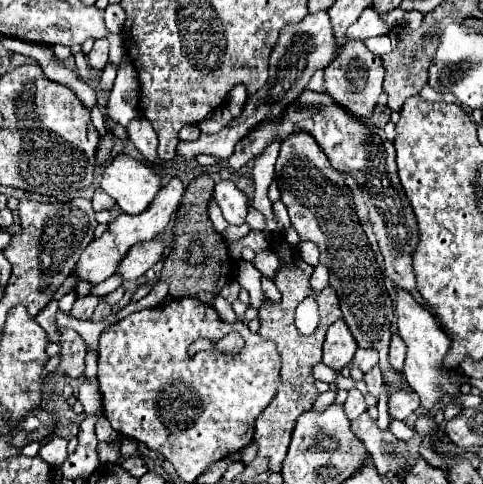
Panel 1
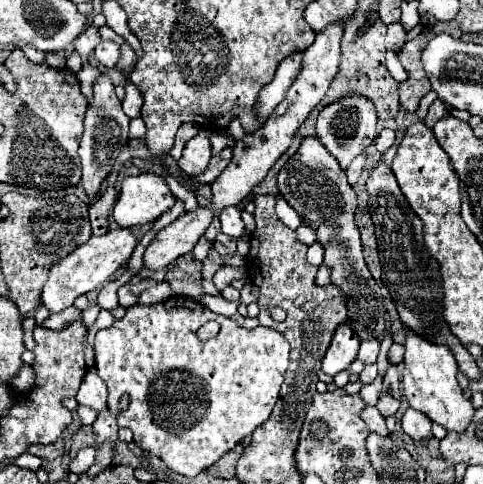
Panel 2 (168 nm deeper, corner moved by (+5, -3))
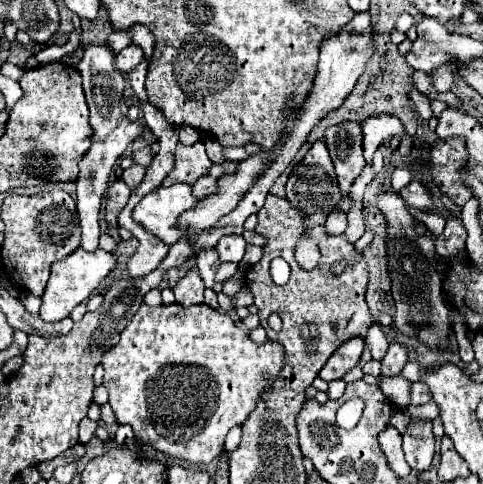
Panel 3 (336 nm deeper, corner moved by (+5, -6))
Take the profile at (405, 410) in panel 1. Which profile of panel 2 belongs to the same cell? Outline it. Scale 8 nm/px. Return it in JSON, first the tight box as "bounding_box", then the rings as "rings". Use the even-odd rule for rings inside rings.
{"bounding_box":[401,407,433,447],"rings":[[[409,407],[401,417],[401,427],[411,437],[415,447],[423,445],[427,439],[433,439],[431,425],[433,425],[433,421],[429,417],[425,417],[425,413],[421,413],[413,407]]]}

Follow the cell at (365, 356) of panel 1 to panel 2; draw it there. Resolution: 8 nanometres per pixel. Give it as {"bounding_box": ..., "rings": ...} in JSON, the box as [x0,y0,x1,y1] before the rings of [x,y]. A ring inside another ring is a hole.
{"bounding_box":[359,339,379,365],"rings":[[[367,339],[367,341],[361,341],[361,349],[359,349],[359,359],[365,363],[365,365],[371,365],[377,361],[377,355],[379,355],[379,341],[377,339]]]}

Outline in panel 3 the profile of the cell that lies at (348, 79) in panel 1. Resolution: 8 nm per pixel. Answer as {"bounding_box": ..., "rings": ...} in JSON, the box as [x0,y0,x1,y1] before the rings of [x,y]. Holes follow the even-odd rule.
{"bounding_box":[325,122,365,194],"rings":[[[341,122],[325,130],[325,144],[335,164],[335,174],[343,194],[349,192],[353,180],[365,168],[361,122]]]}

